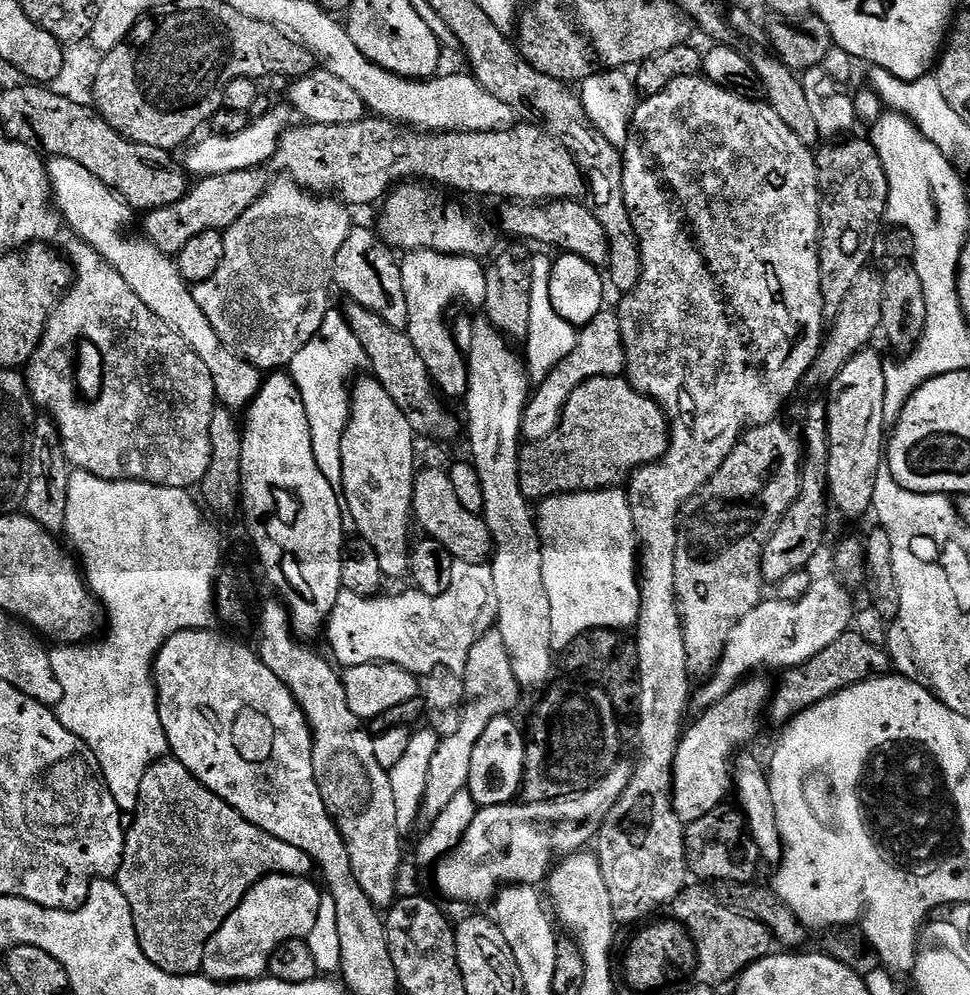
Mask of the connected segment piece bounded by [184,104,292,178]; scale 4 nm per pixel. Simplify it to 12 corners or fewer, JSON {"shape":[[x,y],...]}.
{"shape":[[276,104],[234,137],[212,134],[187,149],[193,177],[255,171],[291,123]]}

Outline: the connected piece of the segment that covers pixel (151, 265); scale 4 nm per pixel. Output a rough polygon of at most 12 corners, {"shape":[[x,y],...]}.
{"shape":[[74,159],[46,164],[53,205],[191,346],[216,399],[247,409],[262,372],[210,326],[175,259],[128,238],[133,209]]}

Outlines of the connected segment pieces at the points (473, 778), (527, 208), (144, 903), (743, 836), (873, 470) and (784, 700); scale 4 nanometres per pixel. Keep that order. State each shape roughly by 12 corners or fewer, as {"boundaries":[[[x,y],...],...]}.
{"boundaries":[[[498,716],[474,742],[468,774],[477,809],[513,803],[525,733]],[[504,202],[498,224],[520,240],[608,263],[587,203]],[[157,760],[114,879],[142,954],[195,976],[258,881],[311,858]],[[739,807],[684,830],[697,881],[757,879],[758,853]],[[854,354],[826,389],[828,502],[856,520],[886,456],[886,360]],[[854,631],[787,669],[766,705],[787,726],[807,708],[890,672]]]}

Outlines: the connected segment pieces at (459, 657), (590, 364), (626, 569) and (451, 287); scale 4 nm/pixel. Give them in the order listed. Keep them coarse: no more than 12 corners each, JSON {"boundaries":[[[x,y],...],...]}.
{"boundaries":[[[455,559],[438,597],[341,589],[324,631],[344,668],[462,668],[495,625],[491,565]],[[599,312],[529,397],[521,437],[557,428],[566,399],[626,367],[620,317]],[[627,491],[564,492],[535,522],[553,649],[640,617]],[[403,253],[406,331],[433,385],[459,401],[468,361],[448,307],[486,298],[475,256]]]}

